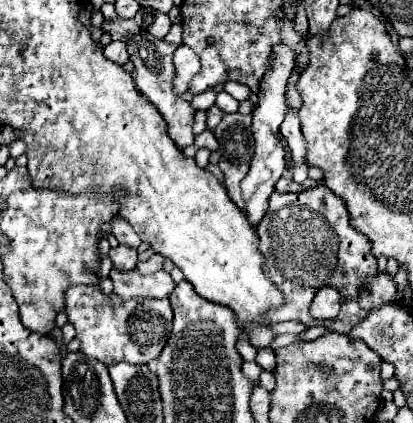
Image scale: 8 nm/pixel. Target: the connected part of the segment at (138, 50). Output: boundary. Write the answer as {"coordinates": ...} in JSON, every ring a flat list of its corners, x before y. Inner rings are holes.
{"coordinates":[[134,19,104,21,102,29,108,31,112,35,112,39,118,39,118,41,124,41,126,43,128,53,130,53,130,59,134,63,132,77,134,77,136,89,160,111,160,115,168,123,168,135,170,135,170,139,180,149,192,145,194,143,192,125,194,125,196,109,188,101,184,101,180,95,176,95,174,89,172,89,172,81,176,77,176,67,172,63,172,51,176,51,176,45,166,43,166,41,160,41,156,37,148,37,148,33,140,33,140,27,136,25]]}

